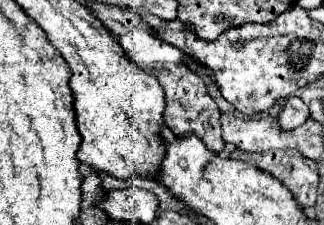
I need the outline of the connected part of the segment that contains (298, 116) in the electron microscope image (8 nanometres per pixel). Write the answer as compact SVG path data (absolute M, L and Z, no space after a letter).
M290 97L282 109L282 113L278 115L278 125L282 131L290 131L294 127L298 127L300 123L304 123L308 119L308 105L302 103L302 99L298 97Z

